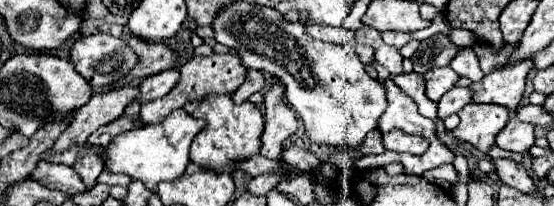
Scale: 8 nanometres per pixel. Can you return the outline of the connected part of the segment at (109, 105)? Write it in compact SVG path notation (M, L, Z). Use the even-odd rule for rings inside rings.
M123 86L109 92L97 92L85 104L83 108L75 110L75 118L71 120L69 128L57 138L53 150L63 152L71 148L73 144L83 144L91 132L95 132L99 126L109 124L111 120L119 118L125 110L125 106L139 94L139 88Z

